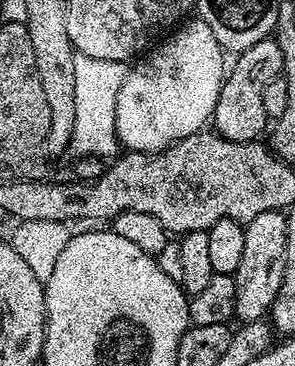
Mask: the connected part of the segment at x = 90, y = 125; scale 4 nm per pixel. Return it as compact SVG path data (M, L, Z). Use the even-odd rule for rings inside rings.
M75 53L75 126L66 155L77 159L89 155L111 158L121 150L115 128L115 106L122 80L128 74L126 63L98 60L85 54Z

